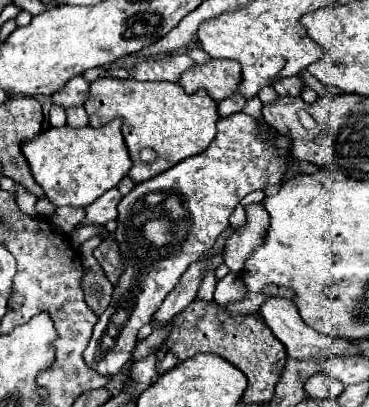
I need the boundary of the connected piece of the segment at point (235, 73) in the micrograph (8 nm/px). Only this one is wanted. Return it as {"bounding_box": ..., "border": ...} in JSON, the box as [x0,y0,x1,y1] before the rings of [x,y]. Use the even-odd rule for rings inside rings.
{"bounding_box":[179,59,241,101],"border":[[[209,59],[203,65],[193,65],[179,77],[179,85],[185,93],[195,93],[205,89],[215,101],[223,101],[231,93],[235,93],[241,81],[241,67],[231,59]]]}

